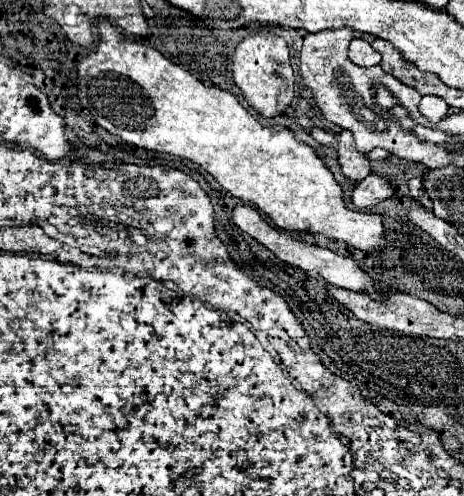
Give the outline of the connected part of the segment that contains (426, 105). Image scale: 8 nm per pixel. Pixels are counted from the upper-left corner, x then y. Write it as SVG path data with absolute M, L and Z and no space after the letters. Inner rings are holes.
M422 96L418 108L420 108L420 114L426 116L430 122L438 122L448 114L446 100L442 100L438 96Z

